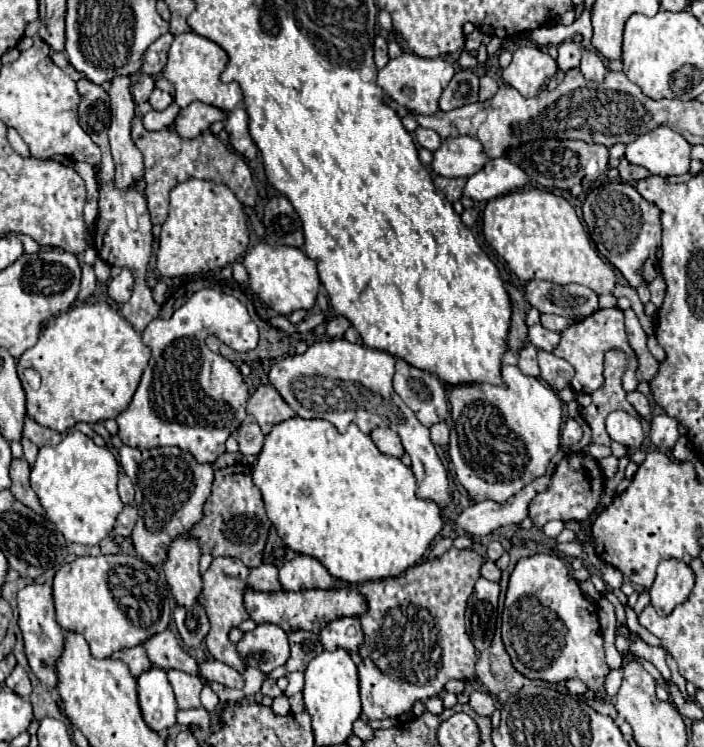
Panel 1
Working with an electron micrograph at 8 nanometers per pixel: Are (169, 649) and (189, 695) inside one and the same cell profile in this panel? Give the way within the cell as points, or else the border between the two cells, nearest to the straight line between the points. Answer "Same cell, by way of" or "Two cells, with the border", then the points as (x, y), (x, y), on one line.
Two cells, with the border (167, 671), (175, 669), (182, 670), (183, 672), (186, 672), (187, 674), (192, 674), (193, 676), (200, 675)

